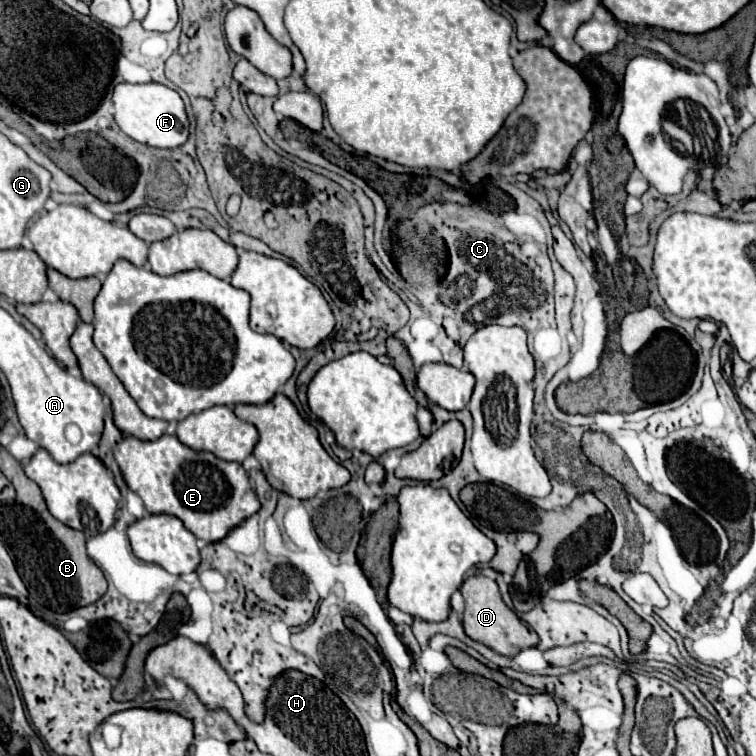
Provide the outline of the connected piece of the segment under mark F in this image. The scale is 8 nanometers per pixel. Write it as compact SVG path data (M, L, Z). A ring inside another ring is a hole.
M118 83L112 93L112 103L114 103L116 125L138 143L150 147L174 149L188 139L188 119L186 119L184 103L174 89L162 83L142 83L142 85Z

